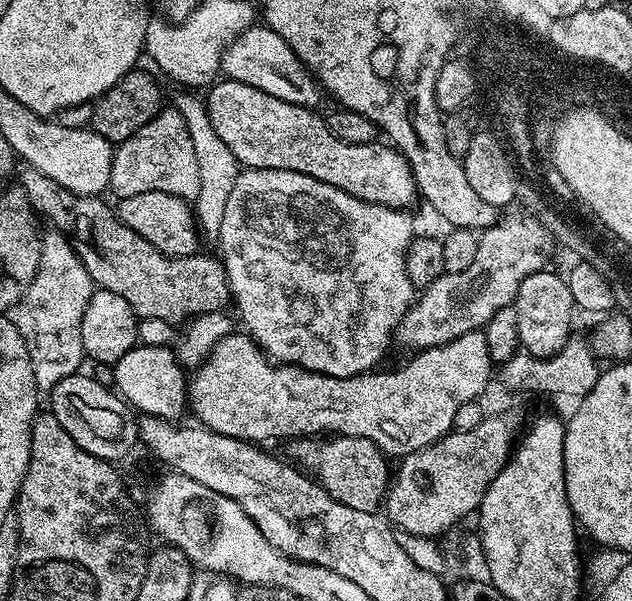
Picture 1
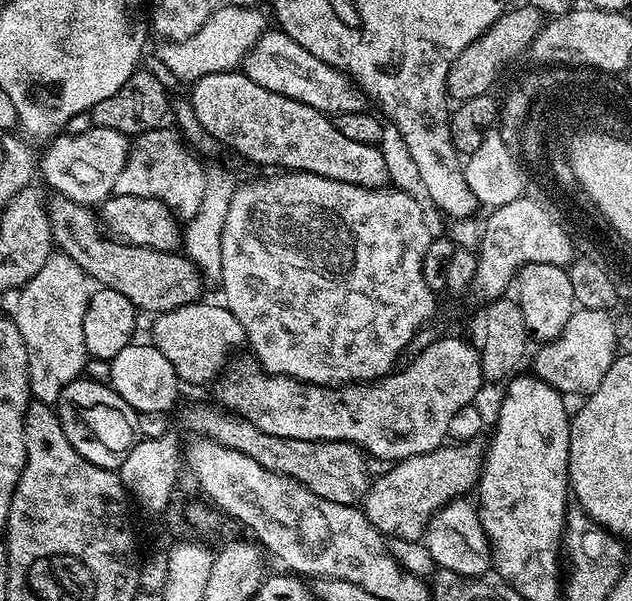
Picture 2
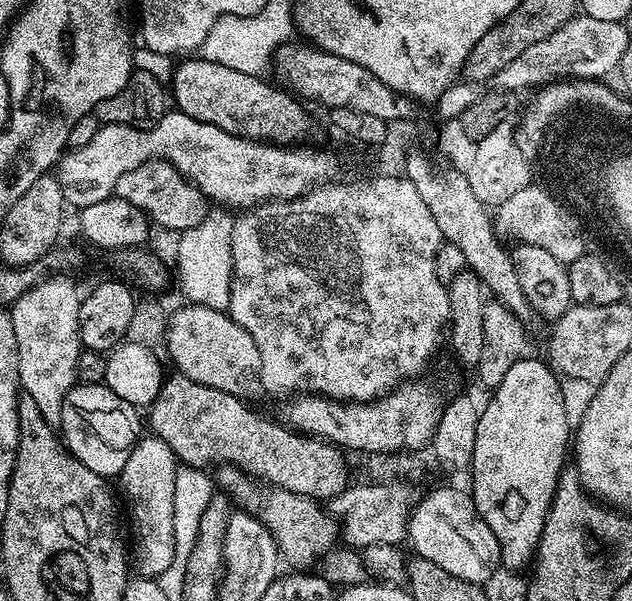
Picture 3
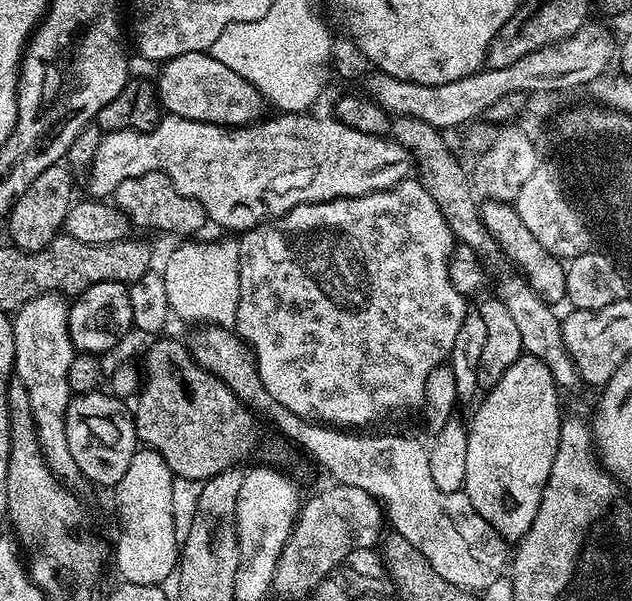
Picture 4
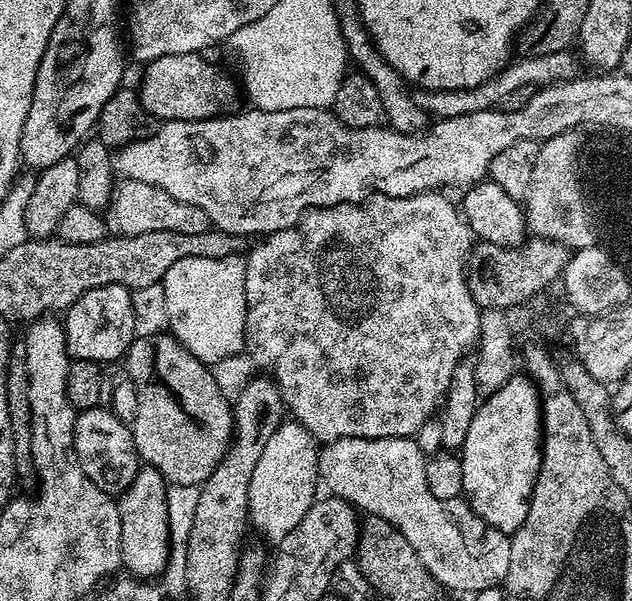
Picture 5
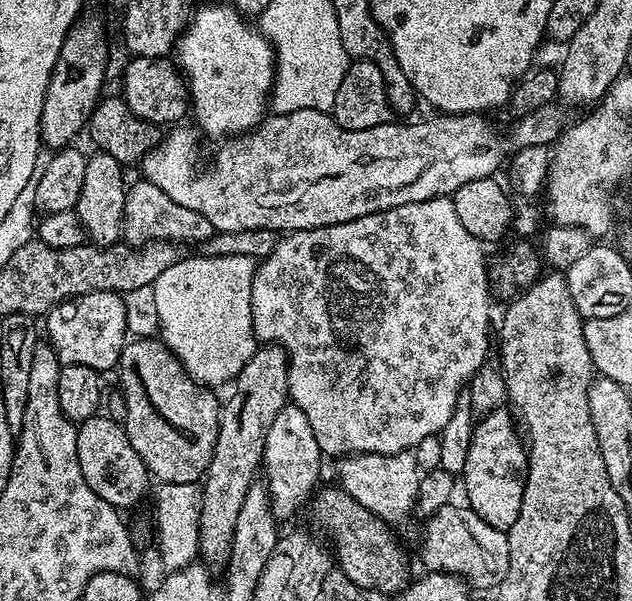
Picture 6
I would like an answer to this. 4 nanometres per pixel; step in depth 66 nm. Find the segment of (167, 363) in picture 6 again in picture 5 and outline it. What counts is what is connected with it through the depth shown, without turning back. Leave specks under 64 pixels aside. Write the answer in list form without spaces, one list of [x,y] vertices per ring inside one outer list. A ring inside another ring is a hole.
[[[167,331],[156,332],[153,336],[137,335],[126,353],[128,376],[136,391],[136,413],[130,419],[132,447],[137,457],[147,467],[156,468],[169,485],[199,486],[218,466],[232,442],[232,404],[224,397],[220,384],[211,367],[203,364],[186,346],[176,341]]]

